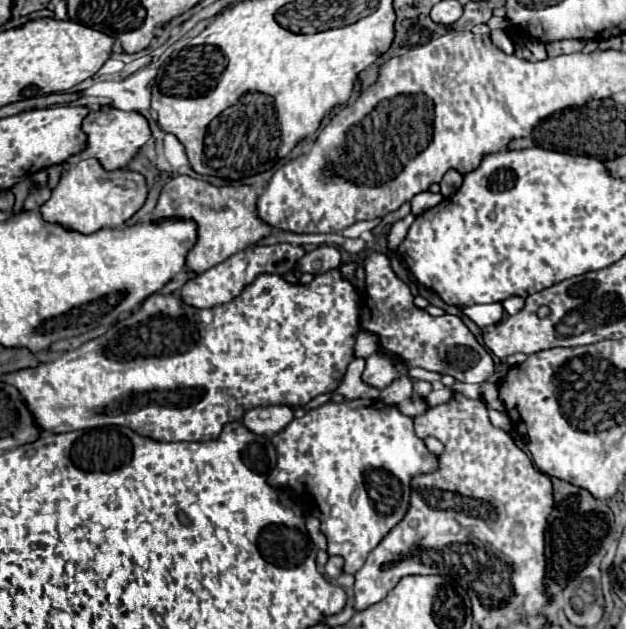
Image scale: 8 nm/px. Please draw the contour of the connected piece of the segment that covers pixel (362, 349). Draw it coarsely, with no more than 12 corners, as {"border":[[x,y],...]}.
{"border":[[359,332],[354,357],[368,358],[379,343],[373,334]]}

